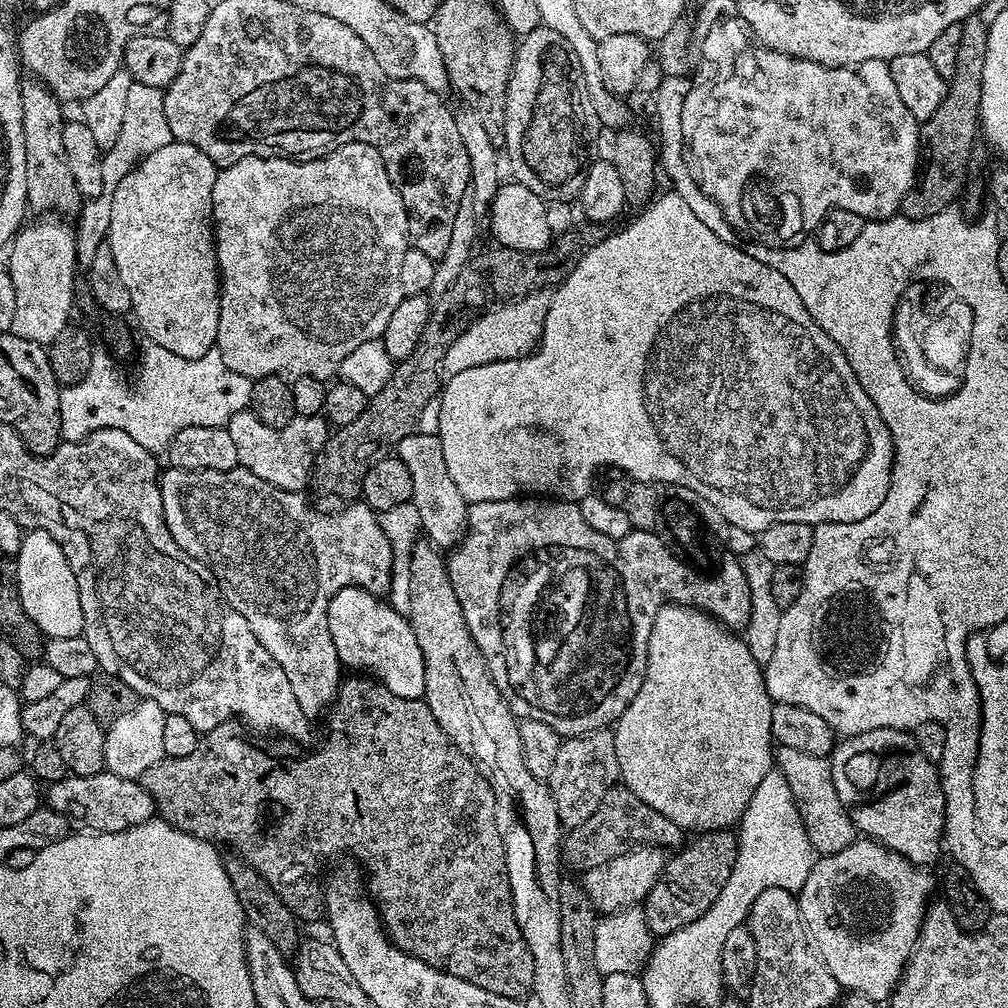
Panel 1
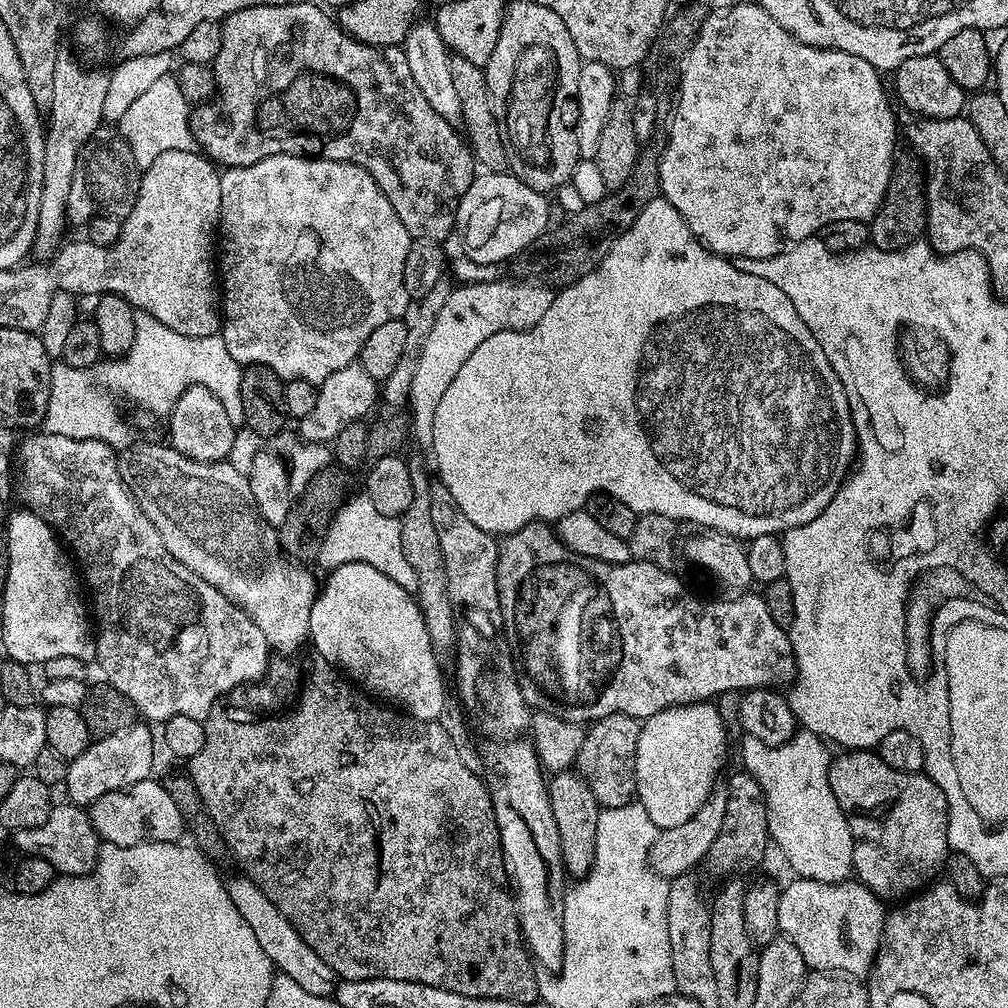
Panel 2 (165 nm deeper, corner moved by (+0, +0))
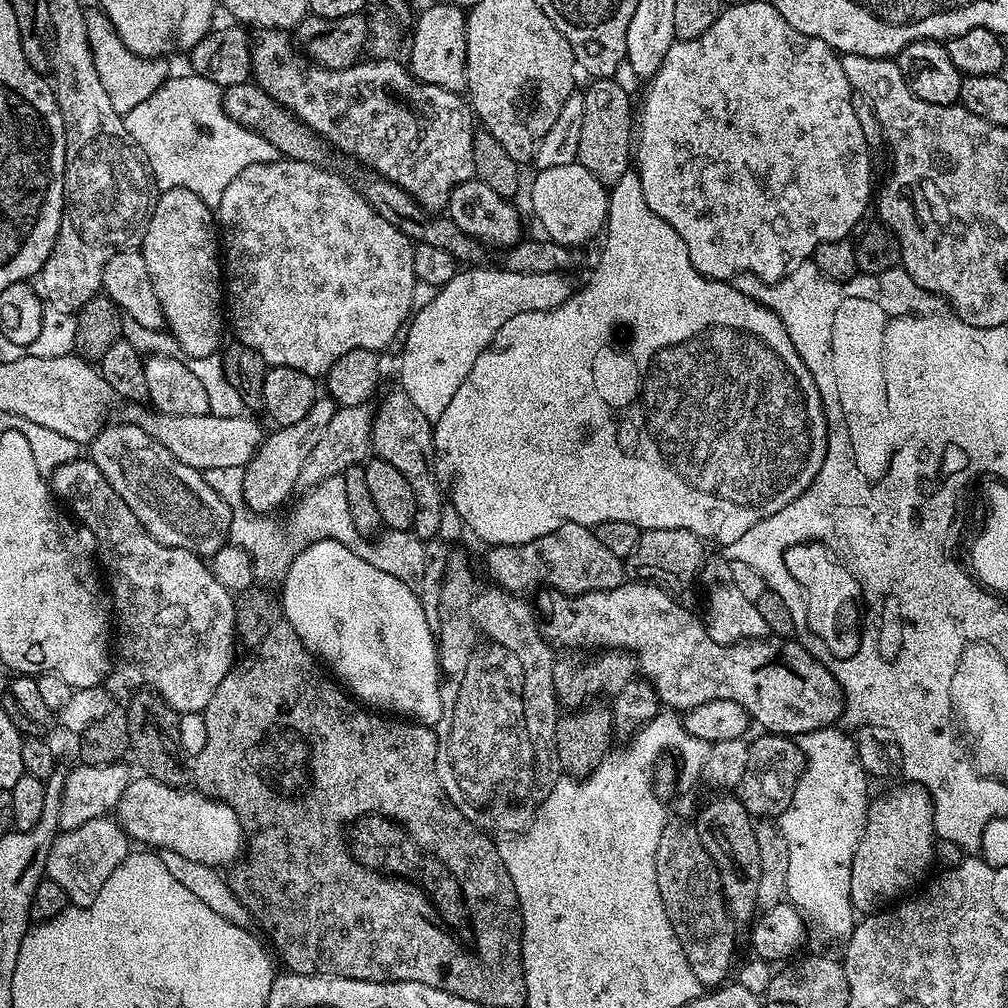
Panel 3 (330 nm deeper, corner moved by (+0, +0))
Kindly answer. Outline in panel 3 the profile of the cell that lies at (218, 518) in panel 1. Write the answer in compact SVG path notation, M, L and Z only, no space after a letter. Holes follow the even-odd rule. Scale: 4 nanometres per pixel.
M121 422L121 424L112 424L101 427L100 433L90 442L90 458L98 466L98 470L102 470L102 474L106 478L106 482L110 482L110 486L114 486L114 490L126 502L126 506L130 506L130 510L134 510L134 514L138 518L138 522L142 522L142 526L152 535L158 542L162 542L166 546L174 546L175 548L185 548L196 553L201 558L211 558L221 547L226 544L224 535L228 532L228 523L232 520L232 512L229 501L224 500L214 490L210 488L209 483L204 481L204 473L198 468L186 466L186 462L178 462L178 458L174 458L174 454L170 454L170 450L166 450L157 440L152 440L150 434L146 434L146 430L142 430L137 424Z

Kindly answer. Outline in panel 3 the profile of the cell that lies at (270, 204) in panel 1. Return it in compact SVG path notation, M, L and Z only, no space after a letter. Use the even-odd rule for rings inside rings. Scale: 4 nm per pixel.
M277 158L271 164L255 164L246 166L230 186L226 186L226 194L222 194L222 202L218 209L218 236L222 241L222 280L226 285L226 312L230 317L230 328L236 331L235 339L239 343L250 346L262 354L265 365L290 366L294 370L302 370L302 374L313 378L323 377L342 354L350 354L350 350L365 348L371 352L387 349L388 343L400 328L405 327L410 313L411 295L417 282L414 274L414 258L412 257L413 241L408 239L402 230L390 226L382 214L378 214L362 198L355 187L347 179L335 176L328 168L319 168L306 162Z

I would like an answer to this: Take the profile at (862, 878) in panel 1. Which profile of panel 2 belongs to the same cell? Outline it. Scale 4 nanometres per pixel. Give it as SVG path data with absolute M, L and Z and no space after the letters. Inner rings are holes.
M792 878L788 885L785 883L781 887L778 898L779 935L798 946L798 954L802 954L805 965L812 972L842 972L846 976L867 977L876 961L876 951L880 949L885 915L886 908L880 897L855 878L840 880L836 884Z

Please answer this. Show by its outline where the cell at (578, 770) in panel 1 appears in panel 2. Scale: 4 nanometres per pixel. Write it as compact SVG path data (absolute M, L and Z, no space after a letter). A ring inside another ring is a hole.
M619 712L595 721L585 731L575 767L590 786L590 790L594 790L594 798L599 802L601 809L633 803L636 796L636 773L632 770L632 763L636 757L640 725L641 721L637 717Z

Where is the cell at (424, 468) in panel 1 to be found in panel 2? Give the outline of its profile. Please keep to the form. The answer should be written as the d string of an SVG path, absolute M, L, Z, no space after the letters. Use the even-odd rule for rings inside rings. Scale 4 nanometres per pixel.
M439 482L432 484L430 518L433 519L434 530L441 543L451 609L456 609L456 600L460 600L460 604L468 604L464 612L468 612L468 624L476 624L472 632L484 632L484 636L492 636L492 632L503 627L500 595L497 592L497 539L479 530L474 522L466 518L450 490Z

